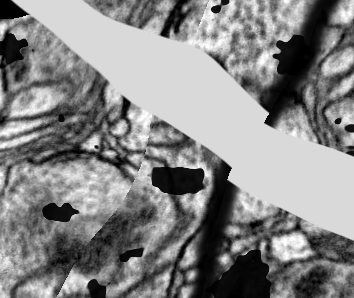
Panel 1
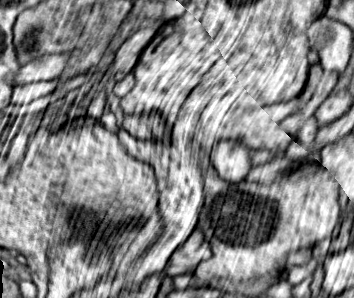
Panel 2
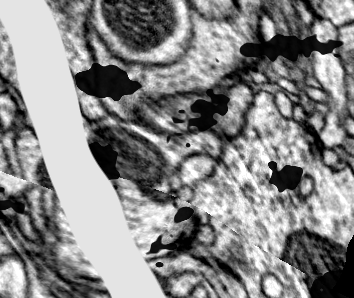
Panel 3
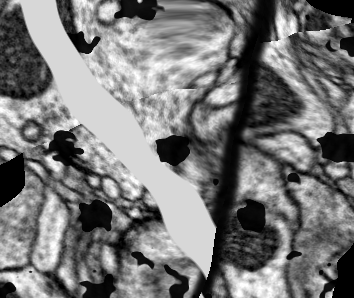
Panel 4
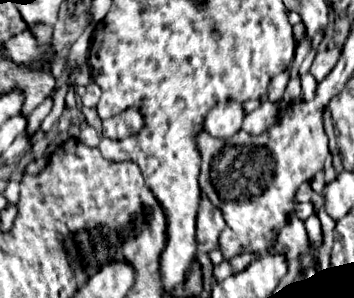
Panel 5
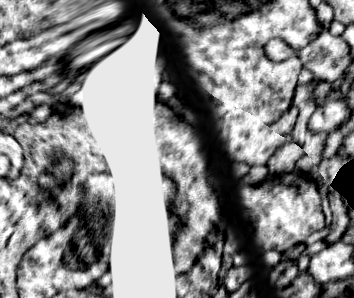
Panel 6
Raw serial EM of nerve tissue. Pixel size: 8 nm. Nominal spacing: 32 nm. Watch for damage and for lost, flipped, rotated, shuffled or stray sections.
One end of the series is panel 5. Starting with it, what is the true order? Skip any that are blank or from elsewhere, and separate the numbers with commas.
5, 2, 1, 6, 4, 3

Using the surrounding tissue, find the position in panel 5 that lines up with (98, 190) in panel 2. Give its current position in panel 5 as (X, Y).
(92, 207)

